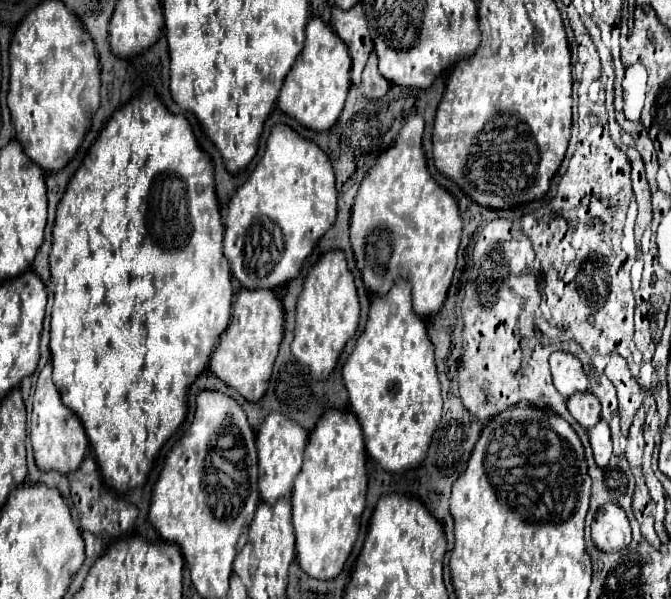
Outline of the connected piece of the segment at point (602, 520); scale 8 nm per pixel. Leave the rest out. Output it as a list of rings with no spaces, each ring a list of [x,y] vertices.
[[[605,503],[591,523],[591,539],[603,553],[621,553],[631,543],[631,527],[623,509]]]

